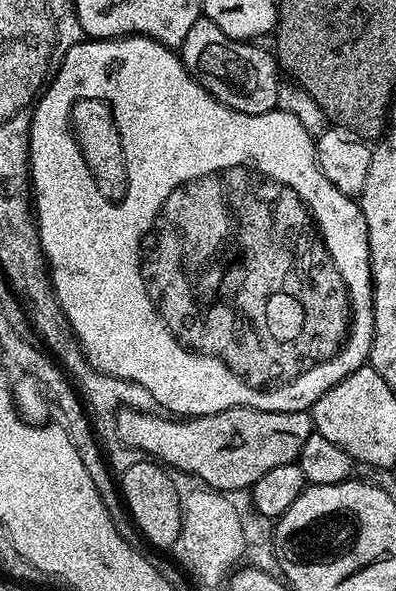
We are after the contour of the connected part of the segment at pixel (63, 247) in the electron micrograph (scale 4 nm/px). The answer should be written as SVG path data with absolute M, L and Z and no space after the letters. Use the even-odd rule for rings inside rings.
M132 34L132 35L129 35L129 36L127 36L127 37L125 37L125 38L95 38L95 39L93 39L93 40L83 40L83 41L80 41L80 42L78 42L78 43L77 43L77 44L75 44L75 46L74 46L74 47L72 47L72 48L70 48L70 49L69 49L69 50L68 50L68 52L67 52L67 54L66 54L66 55L65 55L65 56L64 56L64 58L63 58L63 60L62 60L62 63L61 63L61 64L60 64L60 65L59 65L59 70L58 70L58 71L56 71L56 73L55 73L55 74L54 74L54 77L53 77L53 78L51 78L51 80L49 80L49 82L48 82L48 85L47 85L47 86L46 86L46 87L45 87L45 89L43 89L43 90L42 90L42 91L41 91L41 97L40 97L40 98L39 98L39 99L38 99L38 102L37 102L37 103L36 103L36 104L35 104L35 108L34 108L34 115L33 115L33 116L32 116L32 120L31 120L31 121L30 121L30 188L31 188L31 191L32 191L32 213L33 213L33 215L34 215L34 217L35 217L35 219L36 219L36 221L37 221L37 224L38 224L38 242L39 242L39 244L41 244L41 246L42 246L42 252L43 252L43 254L45 254L45 255L46 255L46 264L47 264L47 267L48 267L48 273L49 273L49 275L50 275L50 286L51 286L51 288L52 288L52 289L54 289L54 299L55 299L55 300L57 300L57 302L58 302L58 303L59 303L59 304L60 304L60 308L61 308L61 309L62 309L62 311L63 311L63 312L64 312L64 316L65 316L65 317L66 317L66 318L67 318L67 320L69 320L69 322L70 322L70 329L71 329L71 330L73 330L73 331L74 331L74 337L75 337L75 338L77 338L77 339L78 339L78 345L79 345L79 346L81 346L81 347L82 347L82 350L83 350L83 353L84 353L84 354L85 354L85 355L86 355L86 357L87 357L87 361L88 361L88 362L89 362L89 363L90 363L90 365L91 365L91 366L93 366L93 367L94 367L94 369L96 369L96 370L98 370L98 371L99 371L99 372L101 372L101 373L102 373L102 374L110 374L110 375L112 375L112 377L114 377L114 378L127 378L127 380L129 380L129 381L130 381L130 382L135 382L135 383L136 383L136 384L140 384L140 385L141 385L141 386L143 386L143 387L144 387L144 388L148 388L148 392L152 392L152 396L153 396L153 397L154 397L154 402L155 402L155 403L157 403L157 405L159 405L159 404L160 404L160 405L162 405L162 406L163 406L163 408L162 408L162 407L161 407L161 409L162 409L162 410L163 410L163 411L166 411L166 412L169 412L169 413L170 413L170 414L171 414L171 415L174 415L174 416L197 416L197 415L200 415L200 414L215 414L215 413L216 413L216 412L220 412L220 411L221 411L221 410L227 410L227 409L228 409L228 408L232 408L232 407L233 407L233 406L247 406L247 407L248 407L248 408L260 408L260 409L261 409L261 410L267 410L267 411L268 411L268 412L300 412L300 411L301 411L301 410L305 410L305 411L309 411L309 410L310 410L310 409L311 409L311 407L313 407L313 404L314 404L314 402L315 402L315 401L316 401L316 400L320 400L320 396L324 396L324 392L328 392L328 388L332 388L332 387L333 387L333 386L335 386L335 385L336 385L336 384L340 384L340 380L344 380L344 376L348 376L348 375L349 375L349 374L351 374L351 373L352 373L352 372L356 372L356 371L357 371L357 370L359 370L359 368L361 368L361 367L362 367L362 366L365 366L365 365L367 365L367 362L368 362L368 359L369 359L369 357L370 357L370 349L371 349L371 348L372 348L372 340L373 340L373 339L374 339L374 273L372 273L372 272L371 272L371 271L370 271L370 248L369 248L369 246L368 246L368 228L367 228L367 227L366 227L366 221L365 221L365 220L364 220L364 216L363 216L363 215L362 215L362 208L361 208L361 205L359 205L359 203L358 203L358 202L357 202L357 201L354 201L354 200L352 200L352 198L351 198L351 195L349 195L349 194L342 194L342 193L341 193L341 192L340 192L340 188L336 188L336 184L332 184L332 180L328 180L328 176L324 176L324 172L323 172L323 171L322 171L322 169L321 169L321 168L320 168L320 164L319 164L319 163L318 163L318 152L317 152L317 149L314 149L314 148L312 148L312 147L313 147L313 146L314 146L314 145L315 145L315 142L316 142L316 138L315 138L315 135L312 135L312 134L310 134L310 133L309 133L309 132L308 132L308 129L306 129L306 128L304 128L304 125L302 125L302 124L300 124L300 120L298 120L298 119L297 119L297 118L296 118L296 116L292 116L292 115L290 115L290 114L289 114L289 113L288 113L288 112L284 112L284 111L280 111L280 110L278 110L278 109L277 109L277 108L275 108L275 109L272 109L272 110L269 110L269 111L268 111L268 112L264 112L264 113L263 113L263 114L245 114L245 113L244 113L244 112L240 112L240 111L239 111L239 110L234 110L234 109L232 109L232 108L231 108L231 107L230 107L230 106L225 106L225 104L223 104L223 103L222 103L222 102L218 102L218 101L217 101L217 100L216 100L216 99L215 99L215 98L213 98L213 97L212 97L212 95L211 95L211 94L210 94L210 93L208 93L208 92L207 92L207 91L206 91L206 89L205 89L205 88L204 88L204 87L202 87L202 86L201 86L201 85L200 85L200 83L199 83L199 82L195 82L195 80L194 80L194 77L192 77L192 75L191 75L191 74L188 74L188 73L187 73L187 72L186 72L186 66L185 66L185 65L184 65L184 63L182 63L182 60L181 60L181 57L179 57L179 55L178 55L178 54L177 54L177 53L175 53L175 51L174 51L174 50L173 50L173 49L171 49L171 47L168 47L168 46L165 46L165 45L164 45L164 44L160 44L160 43L159 43L159 42L157 42L157 41L156 41L156 40L152 40L152 39L151 39L151 38L145 38L145 36L143 36L143 35L142 35L142 34ZM80 98L98 98L98 99L99 99L99 100L100 100L100 101L102 101L102 102L106 102L106 103L107 103L107 105L109 105L109 106L110 106L110 110L111 110L111 112L112 112L112 113L113 113L113 114L114 114L114 122L115 122L115 126L116 126L116 128L117 128L117 129L118 129L118 130L119 130L119 136L120 136L120 140L121 140L121 141L122 141L122 144L123 144L123 156L124 156L124 157L126 157L126 168L127 168L127 184L126 184L126 195L125 195L125 196L123 196L123 198L122 198L122 200L121 200L121 201L115 201L115 202L113 202L113 201L107 201L107 200L97 200L97 201L98 201L98 202L94 202L94 198L95 198L95 199L96 199L96 183L95 183L95 178L94 178L94 176L93 176L93 173L92 173L92 171L90 171L90 170L89 170L89 168L88 168L88 167L87 167L87 166L86 166L86 162L85 162L85 158L84 158L84 156L83 156L83 155L82 155L82 152L81 152L81 148L80 148L80 147L79 147L79 146L78 146L78 141L77 141L77 139L76 139L76 138L75 138L75 133L74 133L74 127L73 127L73 126L72 126L72 125L71 125L71 121L70 121L70 114L71 114L71 113L72 113L72 112L73 112L73 106L74 106L74 104L75 104L75 102L76 102L76 101L78 101L78 99L80 99Z

